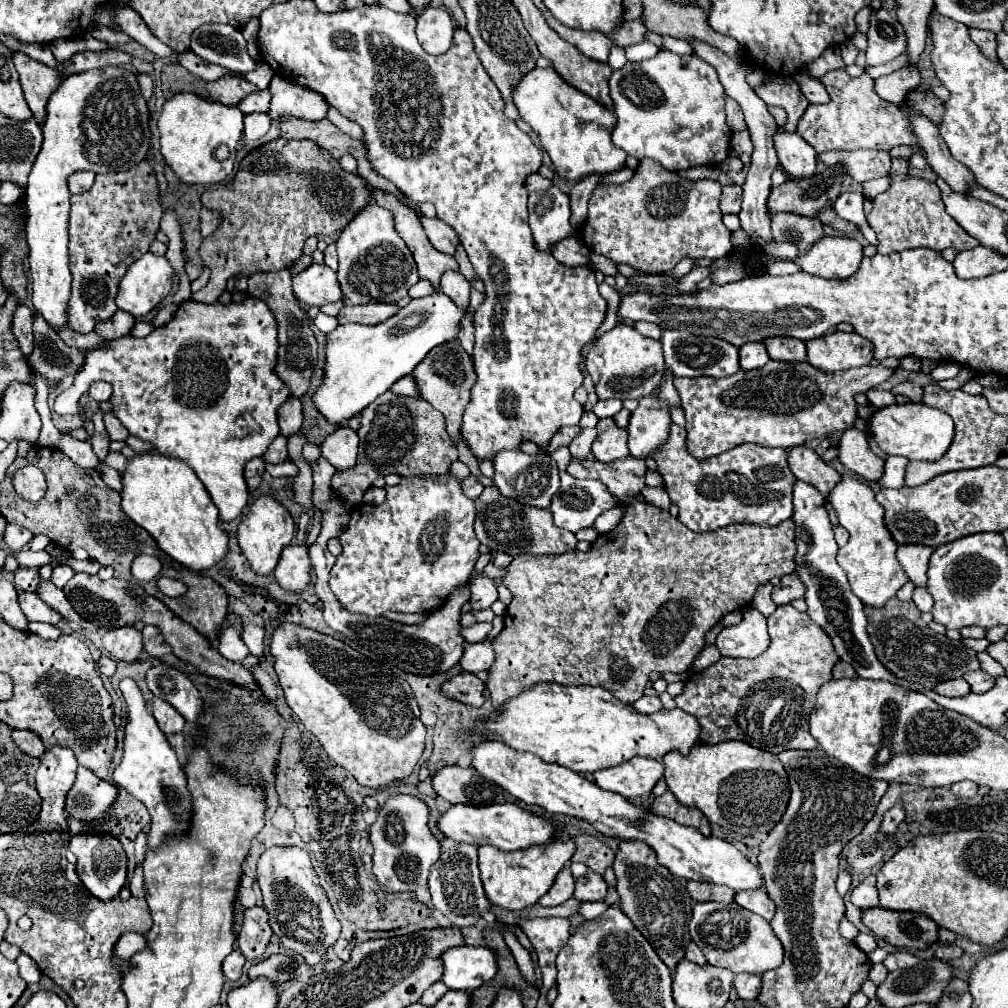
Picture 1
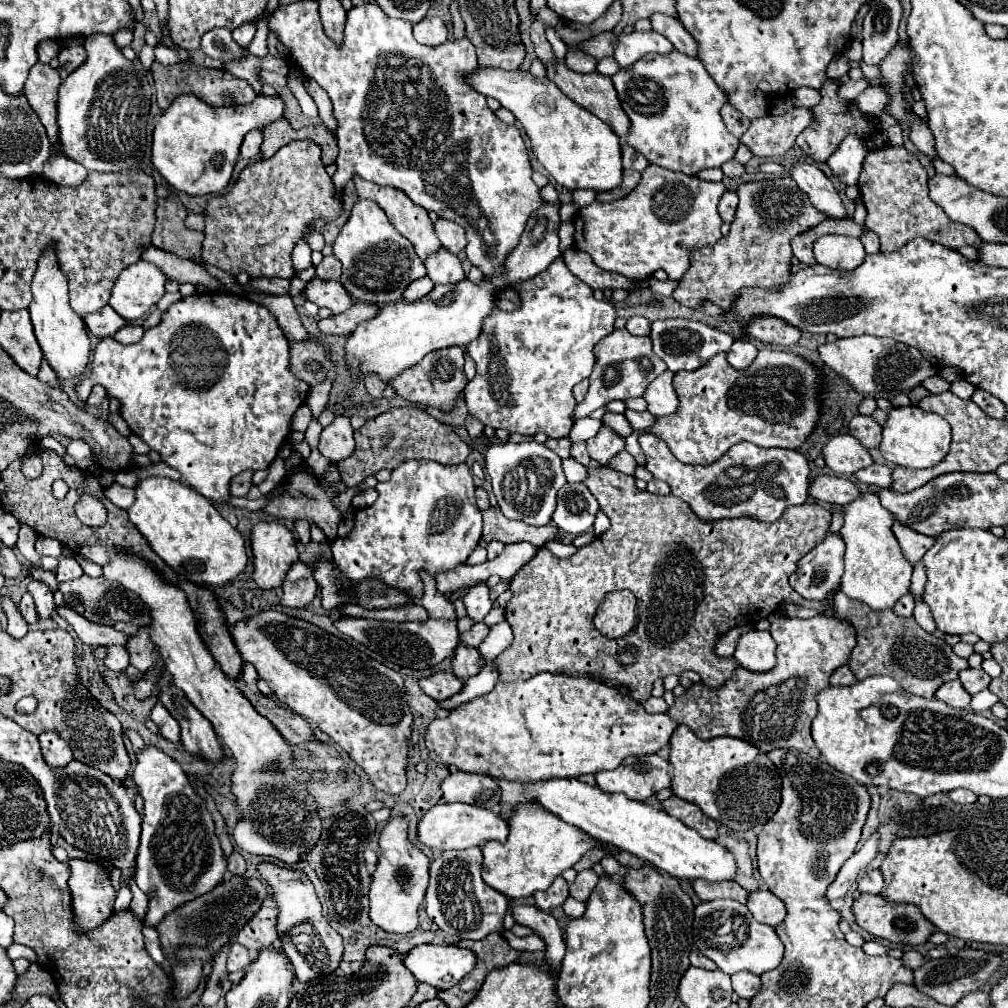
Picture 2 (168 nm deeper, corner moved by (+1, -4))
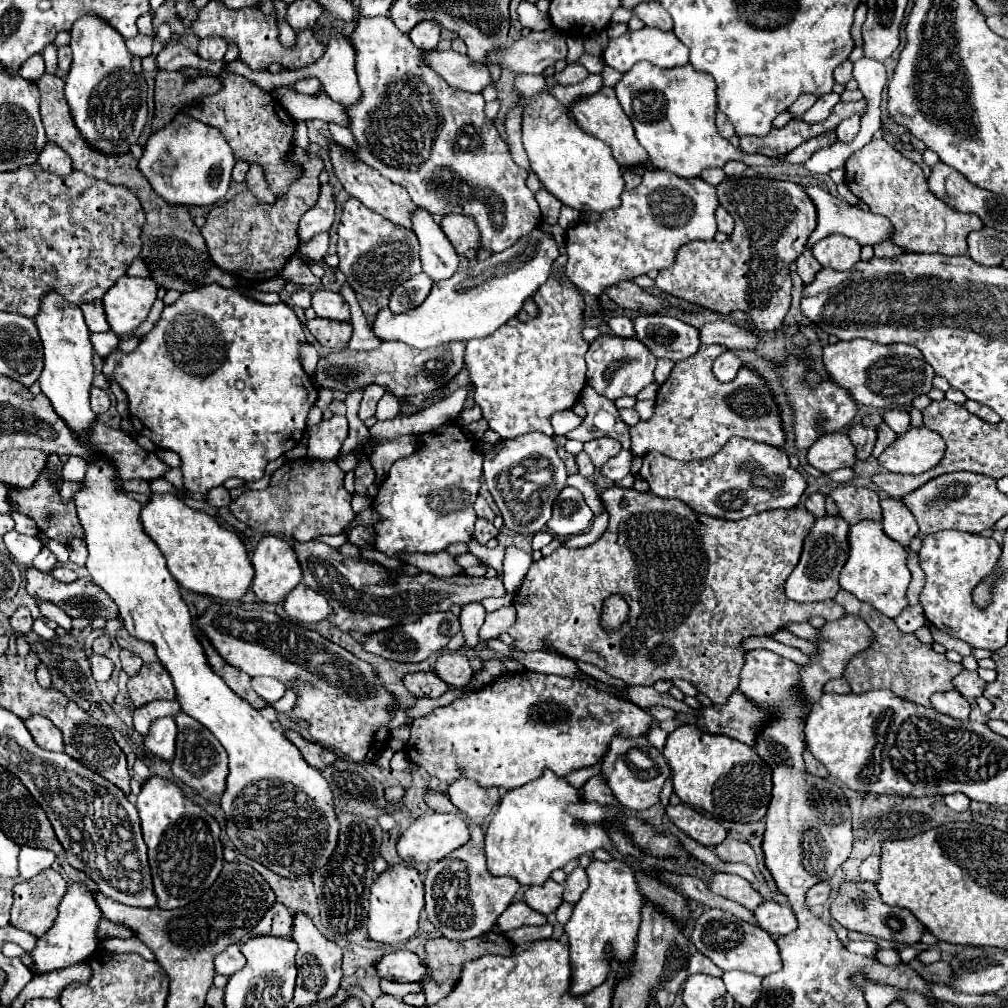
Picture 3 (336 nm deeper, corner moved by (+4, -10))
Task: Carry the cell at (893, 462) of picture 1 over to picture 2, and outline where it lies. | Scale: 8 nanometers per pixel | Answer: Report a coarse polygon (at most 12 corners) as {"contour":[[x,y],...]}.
{"contour":[[872,464],[854,474],[860,482],[878,488],[892,486],[892,470]]}

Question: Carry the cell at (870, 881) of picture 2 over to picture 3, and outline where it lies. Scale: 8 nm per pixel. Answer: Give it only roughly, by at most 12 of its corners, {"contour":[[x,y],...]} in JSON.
{"contour":[[871,854],[859,866],[859,878],[879,880],[879,856]]}

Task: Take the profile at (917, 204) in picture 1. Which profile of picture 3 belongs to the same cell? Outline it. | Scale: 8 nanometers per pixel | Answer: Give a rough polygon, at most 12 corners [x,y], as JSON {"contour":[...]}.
{"contour":[[873,138],[845,184],[907,252],[967,254],[979,216],[933,196],[921,168]]}

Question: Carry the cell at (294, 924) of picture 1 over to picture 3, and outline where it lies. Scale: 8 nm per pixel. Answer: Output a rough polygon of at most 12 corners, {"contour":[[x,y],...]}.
{"contour":[[295,914],[295,1004],[337,994],[341,948]]}

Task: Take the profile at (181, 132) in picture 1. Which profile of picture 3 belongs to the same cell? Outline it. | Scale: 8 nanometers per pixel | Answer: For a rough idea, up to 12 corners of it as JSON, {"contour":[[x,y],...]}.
{"contour":[[187,114],[149,136],[139,170],[167,202],[221,200],[235,157]]}

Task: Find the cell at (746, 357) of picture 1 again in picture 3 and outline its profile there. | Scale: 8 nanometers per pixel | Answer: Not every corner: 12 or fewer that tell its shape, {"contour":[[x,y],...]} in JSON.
{"contour":[[723,352],[713,362],[713,374],[719,382],[729,382],[741,368],[741,360]]}

